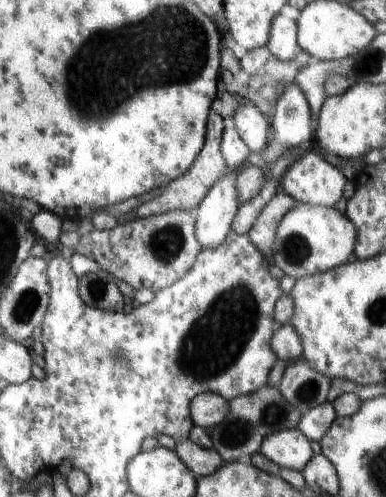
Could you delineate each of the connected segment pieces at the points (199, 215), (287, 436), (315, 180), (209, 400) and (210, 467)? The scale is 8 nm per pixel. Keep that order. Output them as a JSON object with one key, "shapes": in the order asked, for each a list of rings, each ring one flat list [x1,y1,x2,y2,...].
{"shapes":[[[238,172,228,173,210,187,196,209,195,237,202,249,215,249,228,236,239,200,235,189]],[[298,428,266,435,259,452,279,467,284,466,298,472,302,472,314,456,310,440]],[[310,150,283,174,279,190,290,195,296,202,330,208,342,206,350,191,350,184,340,169]],[[198,393,190,405,193,424,210,430,221,423,229,413,229,401,216,393]],[[190,440,175,441,175,453,196,478,214,474,223,464,216,449,198,446]]]}

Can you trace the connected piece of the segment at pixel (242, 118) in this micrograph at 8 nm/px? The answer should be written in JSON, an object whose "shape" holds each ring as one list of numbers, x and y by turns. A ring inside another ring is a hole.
{"shape":[[252,102,238,106,232,122,249,151,255,153,262,152,269,143,269,123,269,115]]}

